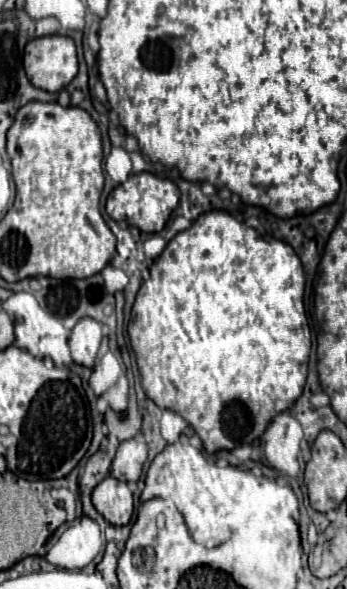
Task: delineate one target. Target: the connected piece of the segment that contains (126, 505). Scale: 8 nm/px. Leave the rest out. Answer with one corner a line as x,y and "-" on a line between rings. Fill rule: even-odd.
106,477
92,493
92,503
98,513
112,525
128,525
134,513
132,491
124,481

